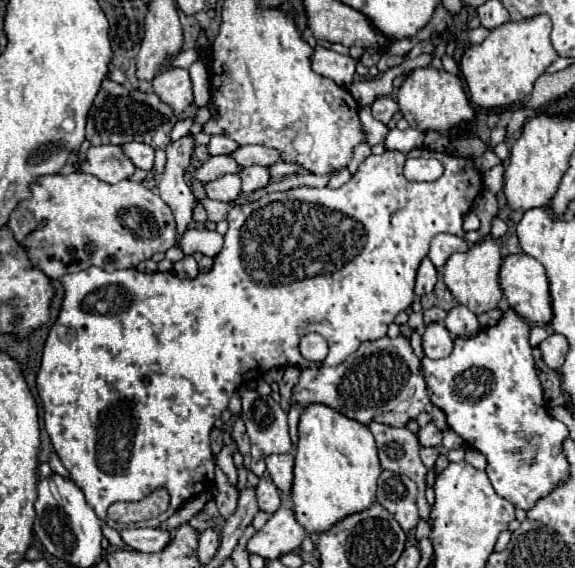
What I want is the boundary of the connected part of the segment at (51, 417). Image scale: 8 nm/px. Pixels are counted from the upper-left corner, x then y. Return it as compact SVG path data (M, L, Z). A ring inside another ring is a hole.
M424 147L414 149L410 155L438 159L444 165L444 175L432 183L408 181L402 175L406 155L398 153L398 151L384 151L382 155L370 155L360 165L360 169L352 175L352 179L348 183L344 183L340 189L296 187L296 189L288 189L282 193L268 193L268 195L260 197L258 201L242 205L242 207L232 207L228 213L230 227L228 227L228 233L224 235L222 251L214 257L212 269L208 273L198 273L198 277L194 277L194 279L178 279L174 273L160 273L160 271L140 273L136 269L122 269L122 271L108 273L98 267L88 267L78 273L68 273L60 279L66 295L62 301L60 315L58 315L56 323L52 325L50 335L44 345L42 363L40 363L40 381L36 375L36 387L38 387L38 395L42 399L42 407L44 407L44 427L48 431L54 449L56 449L58 457L62 459L64 467L68 469L70 477L76 481L76 485L86 495L86 503L94 509L94 513L104 523L108 523L116 531L122 531L124 525L116 525L116 521L106 519L106 509L112 503L140 501L156 489L166 489L170 495L170 509L166 513L158 515L156 519L140 521L134 525L134 527L158 527L158 523L166 521L184 501L188 501L190 497L196 497L198 493L204 493L212 487L214 461L212 461L212 451L210 451L210 431L214 427L214 421L228 407L228 401L236 393L236 387L254 379L254 377L244 377L244 375L248 375L250 371L260 373L260 371L268 371L270 367L284 367L284 365L296 365L300 369L308 367L308 361L298 351L298 343L306 333L312 333L312 331L320 333L328 341L328 347L330 347L330 353L322 365L336 367L348 355L352 355L360 347L360 343L384 337L386 327L394 321L394 317L412 305L416 269L418 269L420 261L428 255L428 245L430 245L432 237L438 233L452 233L452 235L464 237L462 217L470 211L472 201L482 191L482 177L474 169L474 163L470 159L464 159L458 155L428 151Z

